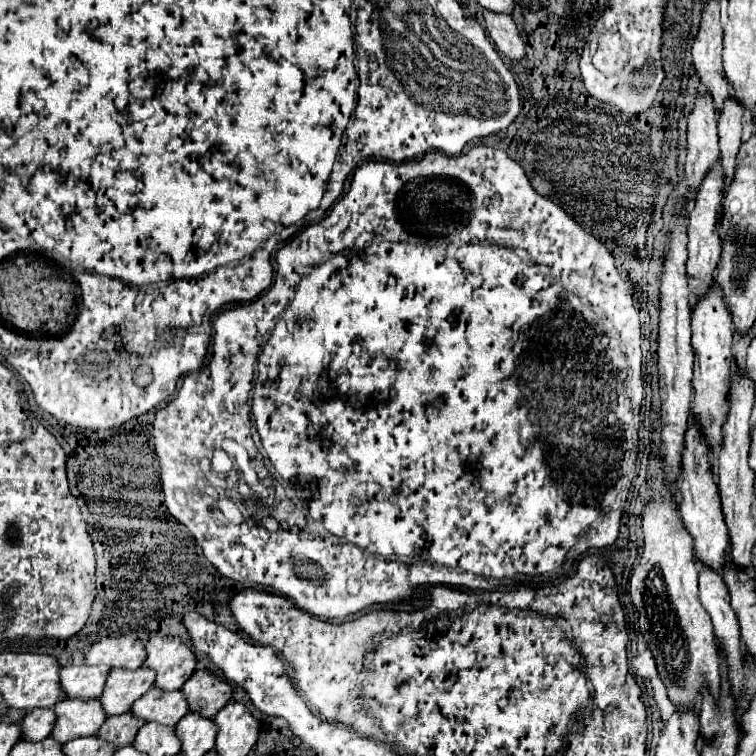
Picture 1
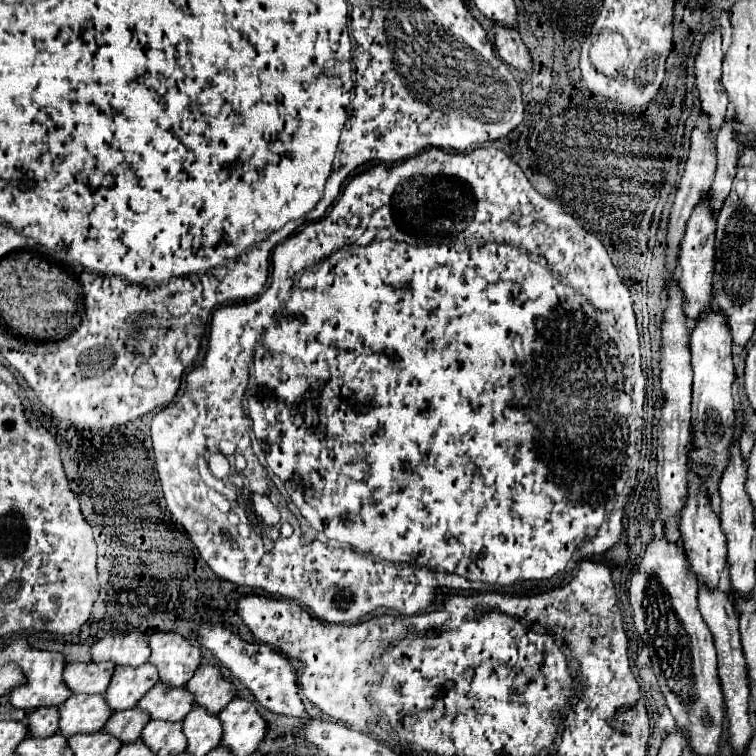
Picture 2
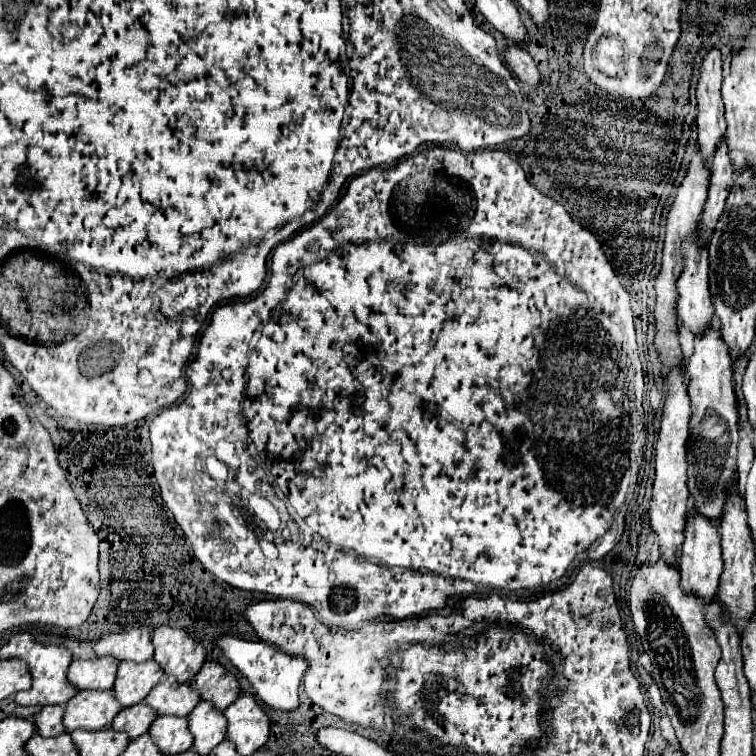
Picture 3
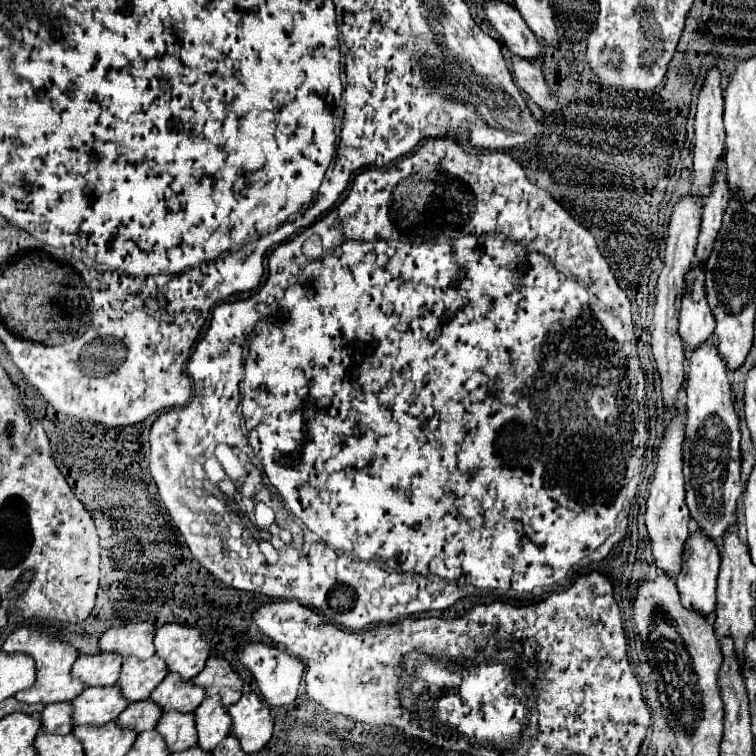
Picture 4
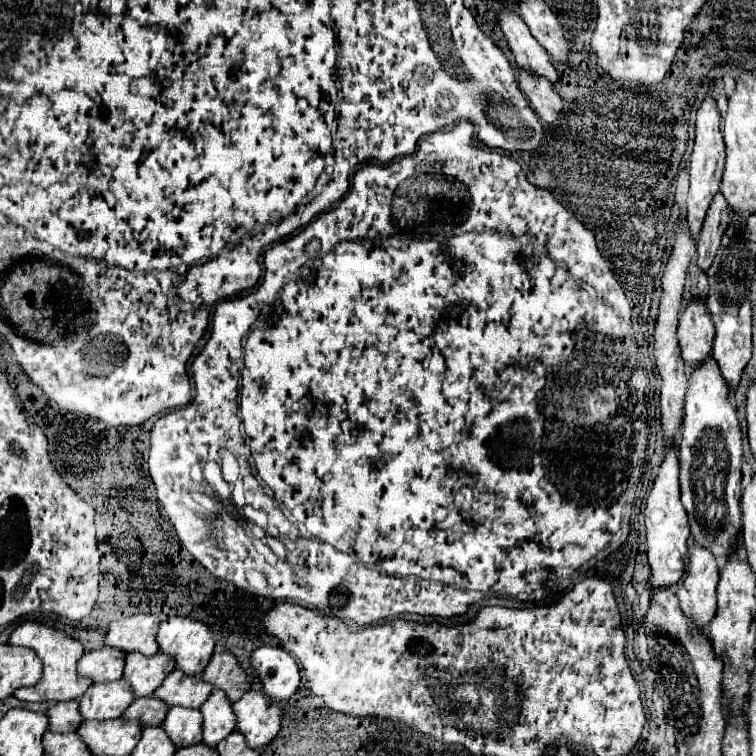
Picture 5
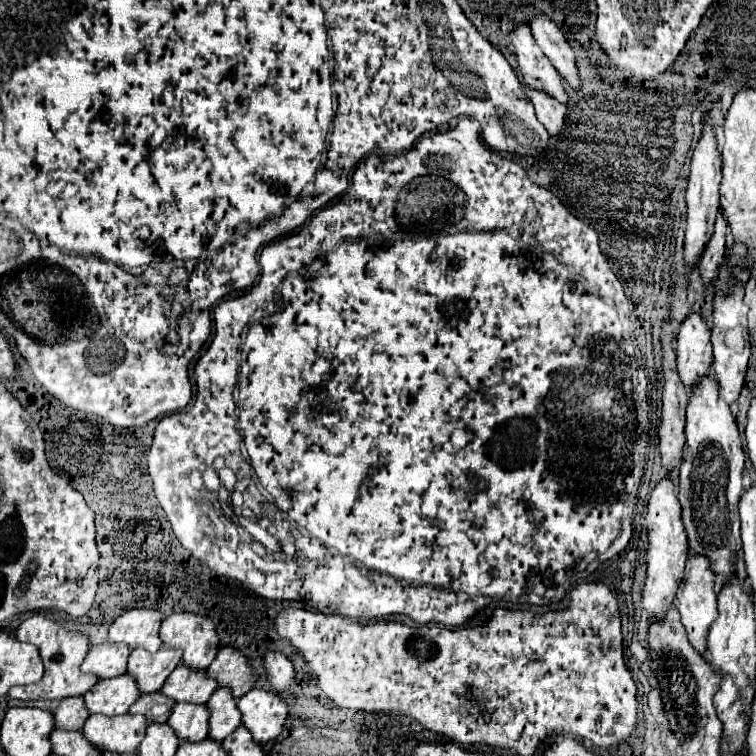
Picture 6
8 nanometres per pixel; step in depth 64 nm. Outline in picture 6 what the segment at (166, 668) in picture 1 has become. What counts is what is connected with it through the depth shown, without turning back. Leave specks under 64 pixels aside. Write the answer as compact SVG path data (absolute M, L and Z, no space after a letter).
M194 612L170 614L162 622L160 638L164 646L180 648L184 652L182 662L200 670L206 670L210 666L220 644L216 624L208 616Z

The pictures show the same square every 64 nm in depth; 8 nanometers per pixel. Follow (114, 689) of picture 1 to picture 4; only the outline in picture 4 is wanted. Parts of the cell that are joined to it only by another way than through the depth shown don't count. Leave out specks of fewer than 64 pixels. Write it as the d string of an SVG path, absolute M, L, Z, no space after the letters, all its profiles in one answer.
M128 656L122 664L118 684L128 702L138 702L150 698L152 690L162 682L166 674L168 668L158 656L152 656L150 660L138 660L136 656Z

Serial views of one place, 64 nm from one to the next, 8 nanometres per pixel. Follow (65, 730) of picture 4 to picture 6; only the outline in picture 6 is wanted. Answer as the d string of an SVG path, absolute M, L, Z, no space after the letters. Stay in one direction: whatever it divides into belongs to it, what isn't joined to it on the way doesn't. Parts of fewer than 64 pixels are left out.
M74 696L74 698L62 700L58 710L54 712L54 716L56 716L56 728L80 730L82 724L86 722L86 718L90 716L90 712L86 712L86 704L84 704L82 696Z

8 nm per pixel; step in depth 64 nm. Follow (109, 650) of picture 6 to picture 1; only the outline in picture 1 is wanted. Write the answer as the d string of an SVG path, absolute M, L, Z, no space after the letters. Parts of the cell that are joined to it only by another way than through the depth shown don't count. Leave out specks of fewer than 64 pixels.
M64 666L60 670L60 682L68 698L98 698L104 690L108 672L110 668L106 666Z

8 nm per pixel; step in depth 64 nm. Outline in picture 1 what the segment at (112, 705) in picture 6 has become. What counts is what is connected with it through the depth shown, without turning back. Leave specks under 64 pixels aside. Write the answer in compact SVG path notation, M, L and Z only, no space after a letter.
M66 698L54 706L54 712L58 720L52 730L52 738L62 744L80 736L92 736L92 730L96 734L106 720L106 712L98 698Z

